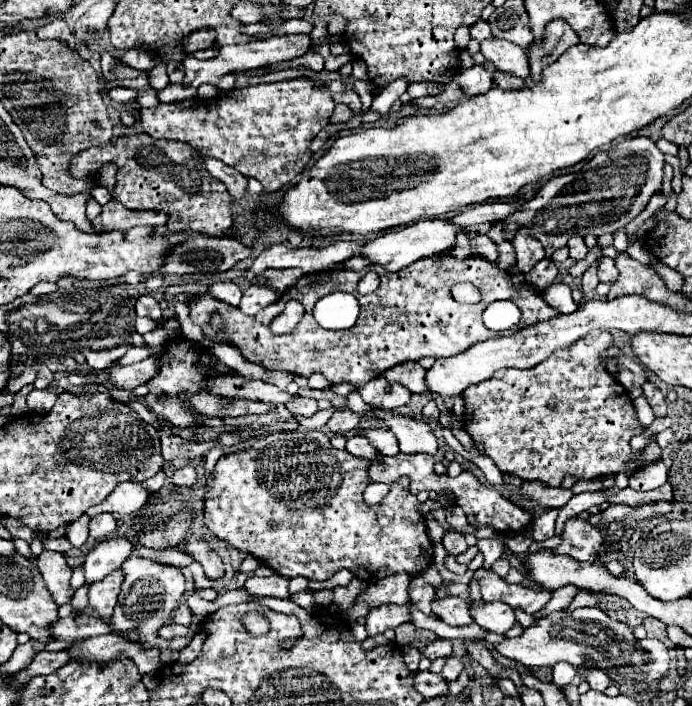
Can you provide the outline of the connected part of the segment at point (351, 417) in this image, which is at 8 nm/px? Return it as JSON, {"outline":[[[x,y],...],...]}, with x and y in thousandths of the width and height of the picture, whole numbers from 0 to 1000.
{"outline":[[[487,579],[487,582],[478,588],[478,593],[473,596],[470,605],[473,605],[478,613],[499,616],[499,613],[510,610],[510,608],[519,602],[519,596],[522,596],[519,588],[507,585],[507,582],[501,582],[501,579]]]}

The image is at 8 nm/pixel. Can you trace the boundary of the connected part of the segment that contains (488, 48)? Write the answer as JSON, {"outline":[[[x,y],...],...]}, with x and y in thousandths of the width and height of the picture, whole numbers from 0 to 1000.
{"outline":[[[710,52],[710,55],[695,58],[695,75],[721,101],[738,103],[738,106],[753,109],[753,112],[759,112],[764,106],[762,75],[759,75],[756,67],[747,67],[747,64],[736,61],[736,58]]]}

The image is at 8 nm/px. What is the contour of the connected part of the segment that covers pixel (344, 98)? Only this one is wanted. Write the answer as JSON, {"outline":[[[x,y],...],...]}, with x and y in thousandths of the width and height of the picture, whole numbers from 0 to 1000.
{"outline":[[[501,129],[501,132],[490,135],[490,137],[487,137],[487,146],[499,146],[499,149],[504,149],[513,160],[522,157],[522,140],[519,140],[519,135],[516,135],[513,129]]]}

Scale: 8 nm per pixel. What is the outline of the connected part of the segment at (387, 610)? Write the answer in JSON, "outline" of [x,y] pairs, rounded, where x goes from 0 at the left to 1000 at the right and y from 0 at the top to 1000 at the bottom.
{"outline":[[[559,854],[559,857],[548,857],[536,863],[527,877],[530,877],[527,891],[533,902],[542,902],[545,897],[553,897],[556,891],[571,891],[574,885],[594,880],[588,857],[571,857],[571,854]]]}

